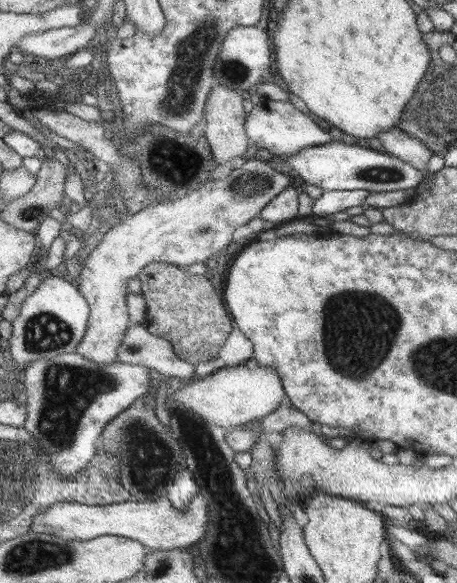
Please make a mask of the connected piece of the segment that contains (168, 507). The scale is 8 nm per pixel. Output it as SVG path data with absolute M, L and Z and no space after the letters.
M195 494L184 511L177 511L166 497L156 501L143 503L130 498L125 498L119 503L105 506L90 506L75 502L57 502L47 506L46 510L37 512L32 517L30 531L54 535L63 541L89 539L116 535L127 539L137 540L147 551L171 550L187 548L191 543L199 542L204 536L208 523L208 508L205 499Z

